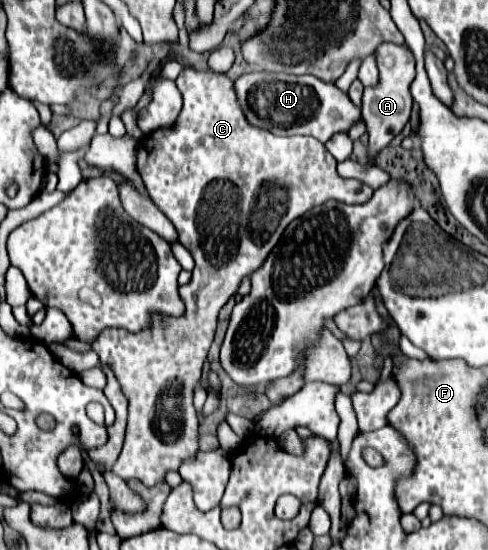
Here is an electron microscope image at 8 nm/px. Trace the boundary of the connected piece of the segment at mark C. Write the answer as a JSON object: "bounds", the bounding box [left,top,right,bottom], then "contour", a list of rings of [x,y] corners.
{"bounds":[92,68,372,488],"contour":[[[193,68],[193,71],[182,72],[175,83],[184,96],[182,112],[168,128],[142,136],[138,142],[138,174],[142,176],[150,198],[176,226],[180,244],[190,250],[196,262],[192,282],[180,286],[186,314],[180,318],[158,316],[158,320],[154,320],[154,328],[138,334],[130,334],[122,328],[106,328],[92,344],[102,364],[114,370],[130,402],[126,442],[118,462],[114,464],[114,474],[122,480],[142,480],[148,488],[164,482],[166,472],[178,470],[182,462],[194,460],[198,454],[198,412],[192,406],[192,392],[200,382],[202,366],[214,340],[220,308],[238,292],[242,280],[250,278],[252,272],[264,264],[266,256],[278,244],[284,228],[292,220],[326,200],[362,204],[372,196],[372,188],[356,180],[344,180],[336,174],[336,160],[326,152],[322,142],[310,136],[282,138],[250,126],[242,108],[238,108],[234,82],[226,74]]]}

